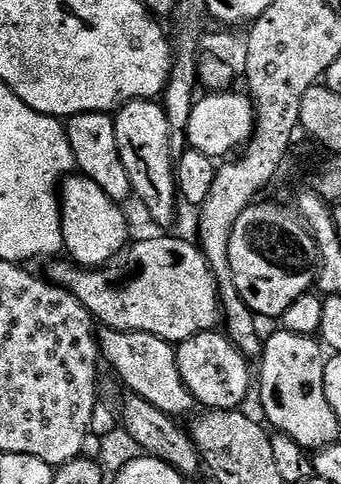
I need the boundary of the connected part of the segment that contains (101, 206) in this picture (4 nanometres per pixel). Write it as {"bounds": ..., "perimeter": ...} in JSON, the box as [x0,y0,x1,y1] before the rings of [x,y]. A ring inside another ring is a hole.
{"bounds":[60,173,130,269],"perimeter":[[[73,173],[63,180],[60,197],[60,219],[64,234],[64,251],[69,255],[71,262],[89,269],[99,269],[111,262],[119,251],[123,251],[130,242],[128,236],[128,219],[124,216],[124,207],[112,200],[106,193],[81,173]]]}

